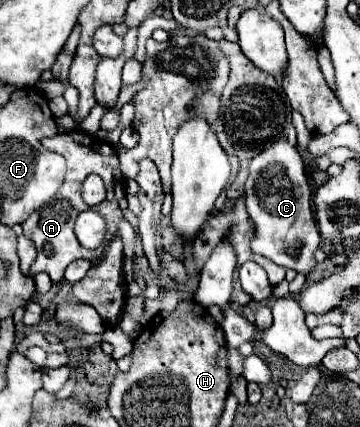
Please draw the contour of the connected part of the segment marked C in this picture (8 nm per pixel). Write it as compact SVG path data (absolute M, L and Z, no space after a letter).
M277 141L251 159L249 179L245 181L245 207L255 223L255 237L251 241L253 253L303 275L315 271L315 251L321 245L321 235L311 209L311 185L305 161L297 147L287 141Z

